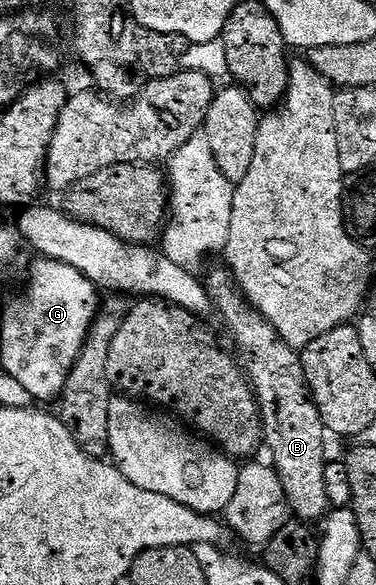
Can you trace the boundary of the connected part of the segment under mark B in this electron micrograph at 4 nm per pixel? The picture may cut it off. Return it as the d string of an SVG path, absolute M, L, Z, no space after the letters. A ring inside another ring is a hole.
M221 268L215 269L209 277L204 277L203 283L208 299L213 299L213 304L237 347L236 359L257 397L257 407L261 409L263 444L266 449L269 447L269 452L273 455L271 464L281 479L288 511L292 515L294 512L297 515L294 517L301 522L324 521L331 508L325 481L327 425L321 421L317 405L309 394L301 357L246 302L238 289L237 281L233 279L233 273Z

